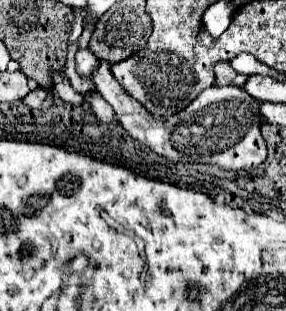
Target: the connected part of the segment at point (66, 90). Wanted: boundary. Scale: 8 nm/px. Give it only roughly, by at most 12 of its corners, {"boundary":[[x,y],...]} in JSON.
{"boundary":[[64,69],[52,73],[54,93],[80,105],[82,95],[74,91]]}

